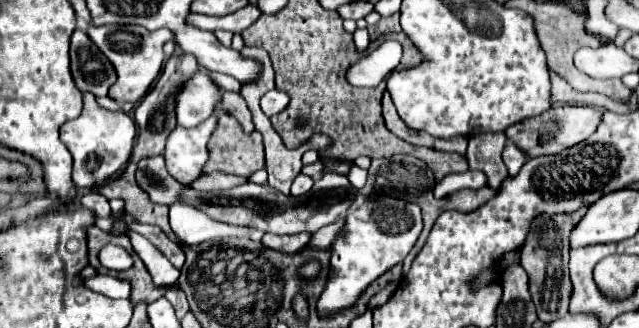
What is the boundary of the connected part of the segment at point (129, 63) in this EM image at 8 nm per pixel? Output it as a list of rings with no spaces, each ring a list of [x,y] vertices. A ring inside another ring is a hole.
[[[89,26],[87,34],[117,70],[119,78],[109,90],[109,98],[113,98],[117,104],[137,102],[145,96],[145,92],[149,90],[151,82],[157,78],[163,66],[163,44],[167,40],[173,40],[171,30],[167,28],[149,32],[141,26]]]

